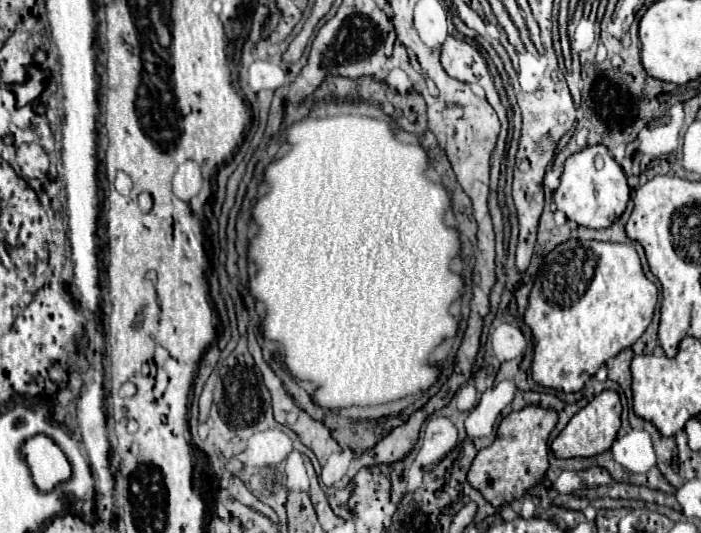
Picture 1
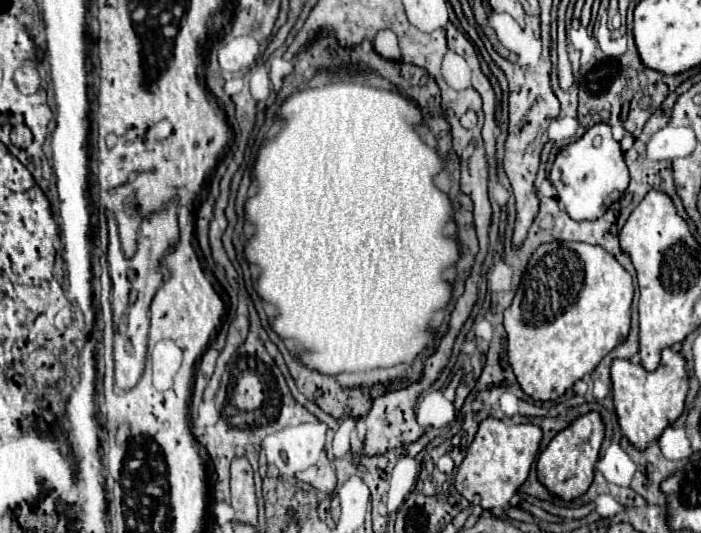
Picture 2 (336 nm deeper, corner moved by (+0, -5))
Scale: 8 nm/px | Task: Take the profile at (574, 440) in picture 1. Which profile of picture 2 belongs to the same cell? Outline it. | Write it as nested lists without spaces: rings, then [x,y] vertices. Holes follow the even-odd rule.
[[[589,412],[573,420],[565,430],[561,430],[549,446],[541,452],[537,460],[537,478],[539,482],[561,500],[575,500],[587,492],[593,480],[593,468],[599,458],[599,448],[603,442],[603,422],[597,412]]]

